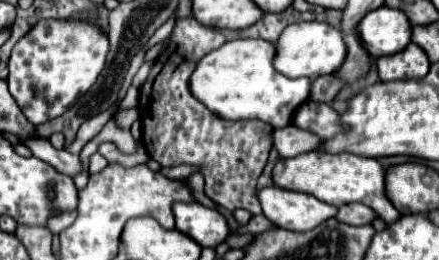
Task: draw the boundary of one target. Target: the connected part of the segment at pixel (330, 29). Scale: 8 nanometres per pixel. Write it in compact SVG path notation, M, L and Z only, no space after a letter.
M309 21L287 25L275 43L275 69L287 77L321 77L337 71L345 59L347 47L343 43L341 31L329 23Z

